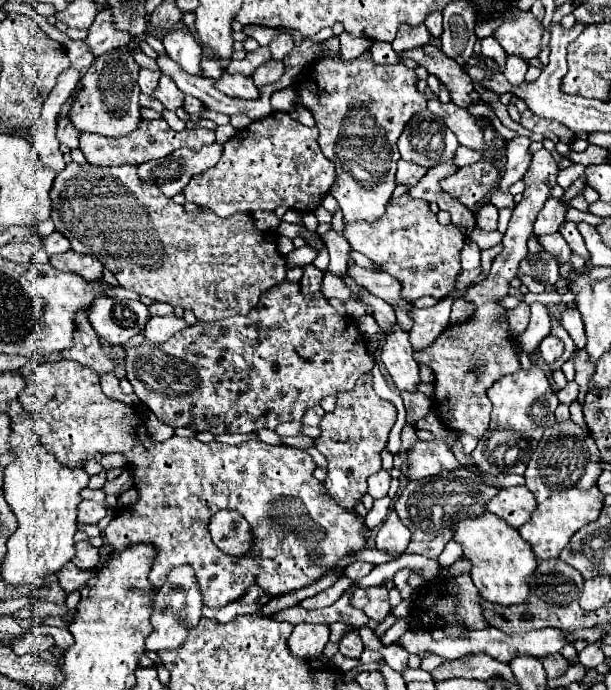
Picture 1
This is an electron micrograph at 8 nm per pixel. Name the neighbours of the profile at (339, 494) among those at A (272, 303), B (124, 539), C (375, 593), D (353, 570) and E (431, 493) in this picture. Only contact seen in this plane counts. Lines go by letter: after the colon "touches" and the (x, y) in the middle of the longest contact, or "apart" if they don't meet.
A: touches (355, 383)
B: touches (335, 500)
C: apart
D: apart
E: apart

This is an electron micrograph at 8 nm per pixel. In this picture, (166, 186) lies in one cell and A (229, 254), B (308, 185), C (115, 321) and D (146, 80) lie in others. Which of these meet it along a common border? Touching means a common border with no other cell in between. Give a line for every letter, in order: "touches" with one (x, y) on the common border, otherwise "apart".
A: touches (151, 184)
B: touches (204, 170)
C: apart
D: apart

